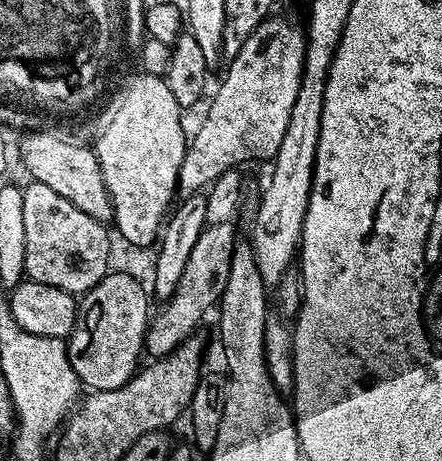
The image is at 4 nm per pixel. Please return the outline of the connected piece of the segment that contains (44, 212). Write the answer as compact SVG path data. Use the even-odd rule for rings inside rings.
M36 182L26 185L23 188L23 230L27 233L25 276L74 294L89 292L110 271L110 229L91 218L91 214L83 214L83 210L67 202L63 194L55 194L51 186Z

